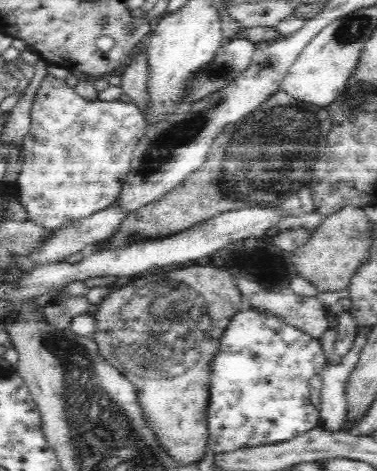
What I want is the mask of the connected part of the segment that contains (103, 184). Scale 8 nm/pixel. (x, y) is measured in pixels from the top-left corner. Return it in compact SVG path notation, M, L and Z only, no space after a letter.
M48 75L42 80L40 88L35 94L32 103L32 124L28 135L23 139L24 142L24 163L22 165L22 172L17 180L18 183L18 198L19 204L25 208L25 214L30 221L46 227L46 229L54 231L62 228L62 226L70 226L75 220L86 218L100 209L105 209L114 203L114 200L122 193L122 190L127 182L127 177L132 170L133 153L136 151L140 140L147 132L147 122L141 114L138 106L133 102L122 102L120 99L106 101L106 100L87 100L78 95L74 91L74 87L66 85L66 81Z

